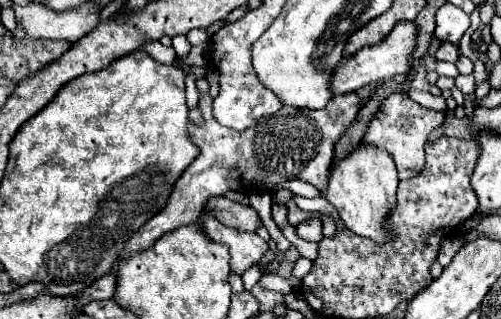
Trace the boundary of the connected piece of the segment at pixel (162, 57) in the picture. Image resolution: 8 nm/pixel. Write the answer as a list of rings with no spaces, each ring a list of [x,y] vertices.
[[[150,41],[150,43],[142,45],[142,49],[150,51],[158,63],[174,63],[174,49],[172,47],[164,47],[158,41]]]

